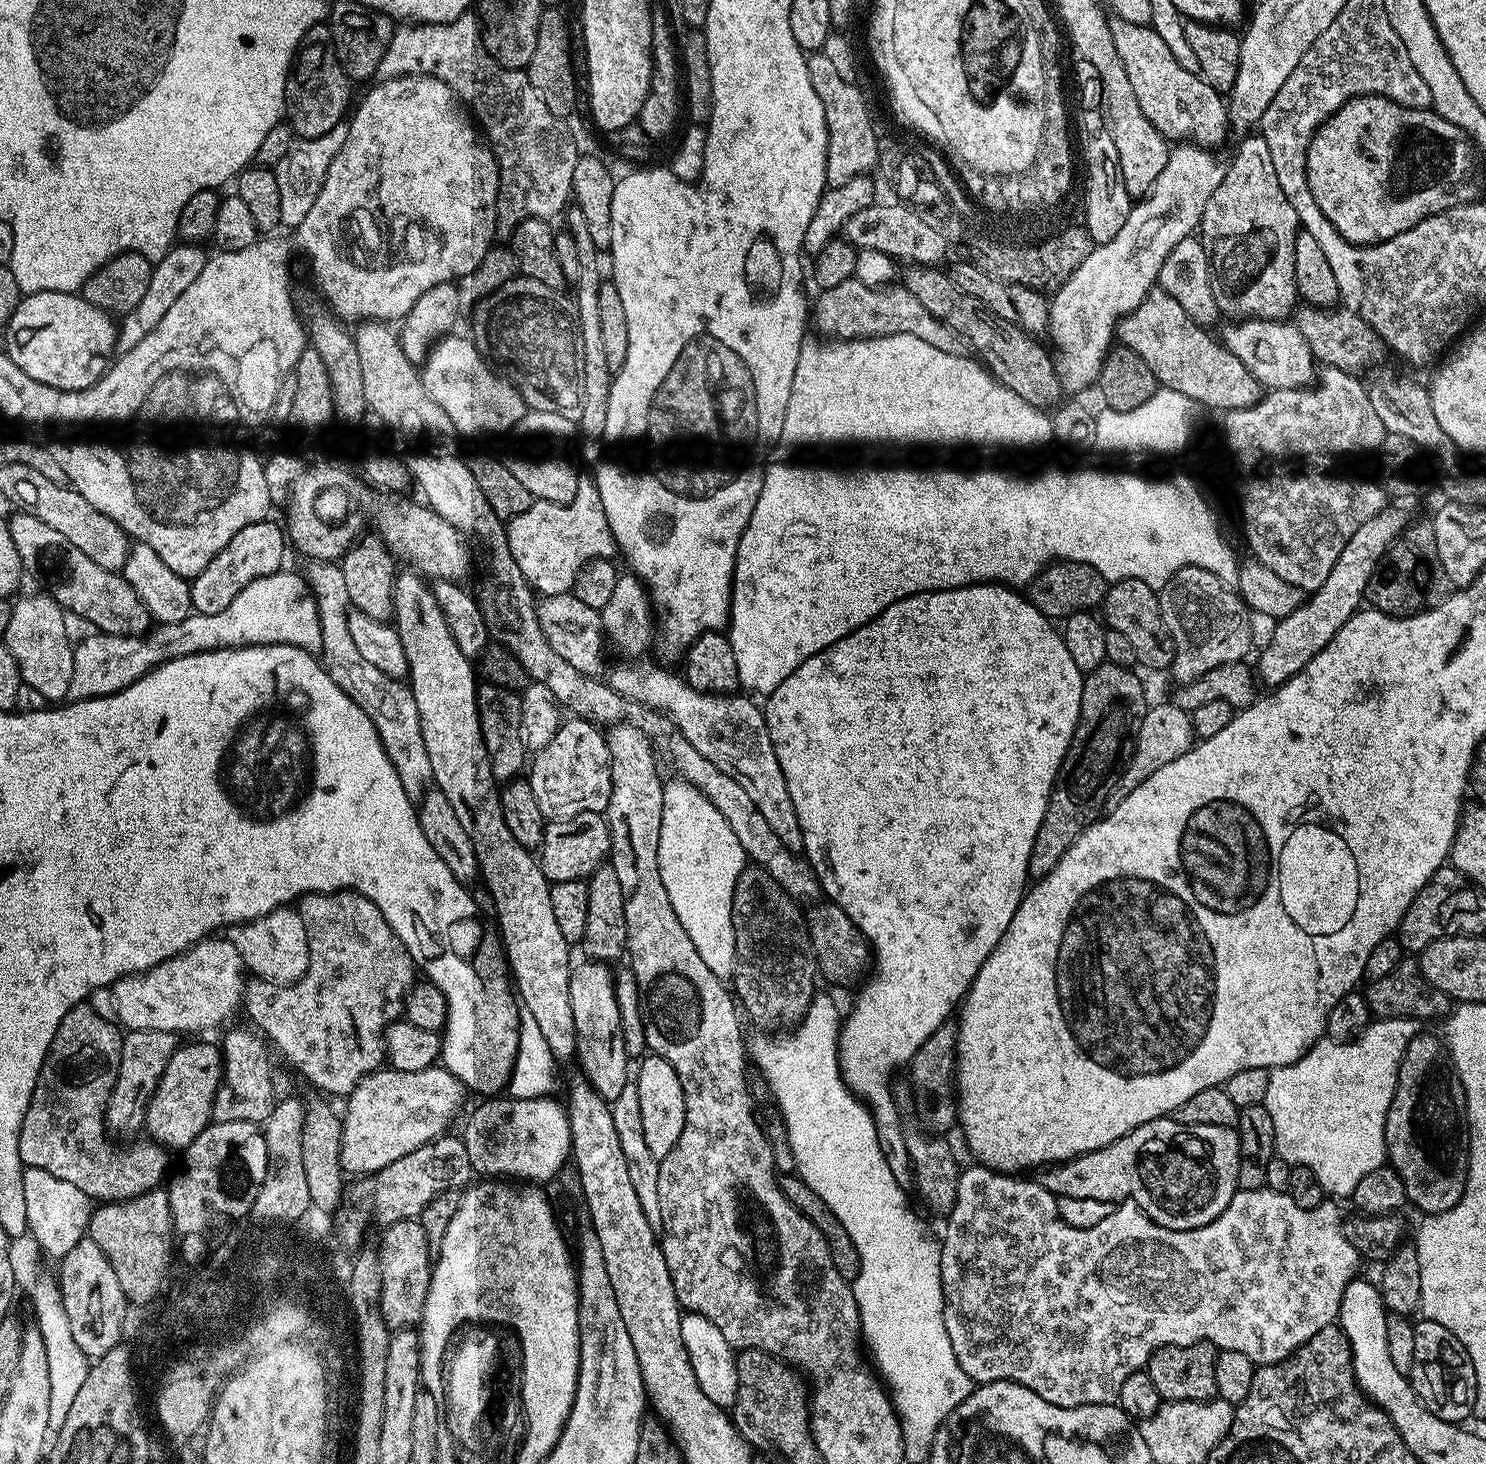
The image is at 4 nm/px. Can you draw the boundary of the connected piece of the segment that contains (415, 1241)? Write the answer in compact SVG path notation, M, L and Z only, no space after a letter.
M415 1219L399 1220L387 1225L383 1231L384 1237L378 1241L382 1274L381 1316L391 1330L419 1325L434 1263L433 1249L426 1242L426 1230L422 1230L419 1219Z

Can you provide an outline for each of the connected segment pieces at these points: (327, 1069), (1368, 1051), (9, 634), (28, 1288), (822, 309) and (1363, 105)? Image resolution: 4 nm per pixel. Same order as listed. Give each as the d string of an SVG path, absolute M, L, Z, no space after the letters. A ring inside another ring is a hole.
M311 892L309 896L300 897L298 911L306 925L306 938L310 946L306 974L293 984L249 979L244 986L242 1008L257 1024L255 1027L274 1046L276 1043L277 1048L296 1066L297 1073L300 1071L329 1097L347 1097L365 1076L385 1063L384 1031L395 1020L401 1019L404 1000L417 979L418 969L412 963L412 955L406 950L402 938L398 938L386 918L382 918L382 910L378 910L378 906L374 906L374 902L360 892Z
M1373 1019L1368 1027L1359 1036L1347 1041L1337 1042L1327 1038L1321 1039L1312 1045L1304 1055L1281 1068L1271 1069L1269 1086L1266 1089L1266 1098L1263 1104L1266 1110L1270 1110L1270 1118L1274 1121L1274 1138L1276 1139L1276 1156L1286 1161L1288 1165L1298 1167L1309 1167L1314 1172L1314 1177L1321 1183L1325 1193L1332 1198L1351 1197L1352 1191L1362 1178L1366 1178L1372 1170L1376 1170L1385 1165L1387 1152L1385 1150L1385 1120L1389 1113L1390 1102L1394 1098L1394 1090L1397 1088L1397 1074L1401 1066L1402 1054L1406 1050L1408 1043L1418 1034L1418 1024L1415 1020L1382 1020Z
M51 594L36 596L32 608L20 608L8 620L4 636L10 654L14 654L16 666L20 669L21 681L27 687L42 694L45 701L60 702L72 688L72 680L77 679L74 670L74 640L68 637L68 624L64 621L65 609Z
M27 1232L9 1239L10 1268L14 1270L14 1280L19 1291L24 1290L34 1306L34 1314L38 1321L36 1327L42 1334L46 1347L47 1369L50 1373L50 1426L60 1427L70 1405L74 1402L77 1391L86 1380L90 1367L89 1357L78 1349L78 1344L70 1332L70 1320L62 1303L59 1279L55 1273L44 1268L44 1255L38 1246L37 1239Z
M852 277L841 285L823 289L813 301L810 318L813 329L832 340L872 339L873 336L911 334L946 353L959 355L964 348L961 336L952 331L901 286L870 287Z
M1356 96L1353 100L1345 102L1317 130L1308 147L1306 158L1310 192L1314 194L1314 202L1318 202L1318 210L1322 210L1326 218L1330 218L1334 230L1338 230L1342 238L1346 238L1352 244L1379 244L1410 230L1425 216L1433 215L1434 210L1441 207L1441 194L1437 191L1421 192L1420 196L1411 196L1407 200L1389 199L1383 192L1388 178L1388 168L1392 163L1392 143L1395 143L1396 133L1403 125L1418 122L1431 124L1433 120L1431 111L1404 108L1401 104L1386 99L1385 96Z

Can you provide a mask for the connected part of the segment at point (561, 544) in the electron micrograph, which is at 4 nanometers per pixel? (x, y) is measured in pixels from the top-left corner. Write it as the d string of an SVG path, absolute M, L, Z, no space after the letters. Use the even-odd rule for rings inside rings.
M587 478L581 479L574 498L568 504L533 499L531 506L525 512L507 521L506 531L510 554L514 562L518 562L518 570L522 570L529 585L541 597L572 592L576 587L578 574L591 560L607 560L615 557L618 552L616 539L606 518L606 510L602 506L600 491L597 490L595 483Z

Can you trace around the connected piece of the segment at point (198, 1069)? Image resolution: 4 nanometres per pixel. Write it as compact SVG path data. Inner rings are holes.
M212 1044L177 1047L148 1102L148 1111L144 1114L147 1135L168 1150L188 1148L212 1120L212 1103L220 1089L223 1070L222 1052L217 1045L216 1048Z

